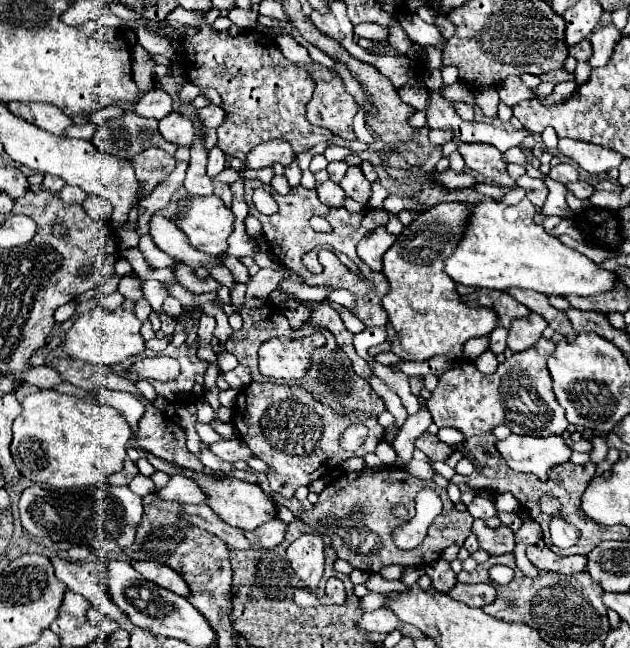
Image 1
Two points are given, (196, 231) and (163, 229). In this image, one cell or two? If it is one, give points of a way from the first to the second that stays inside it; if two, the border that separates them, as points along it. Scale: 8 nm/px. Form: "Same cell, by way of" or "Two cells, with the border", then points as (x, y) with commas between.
Two cells, with the border (172, 219), (186, 234), (191, 246), (207, 254), (223, 257)

